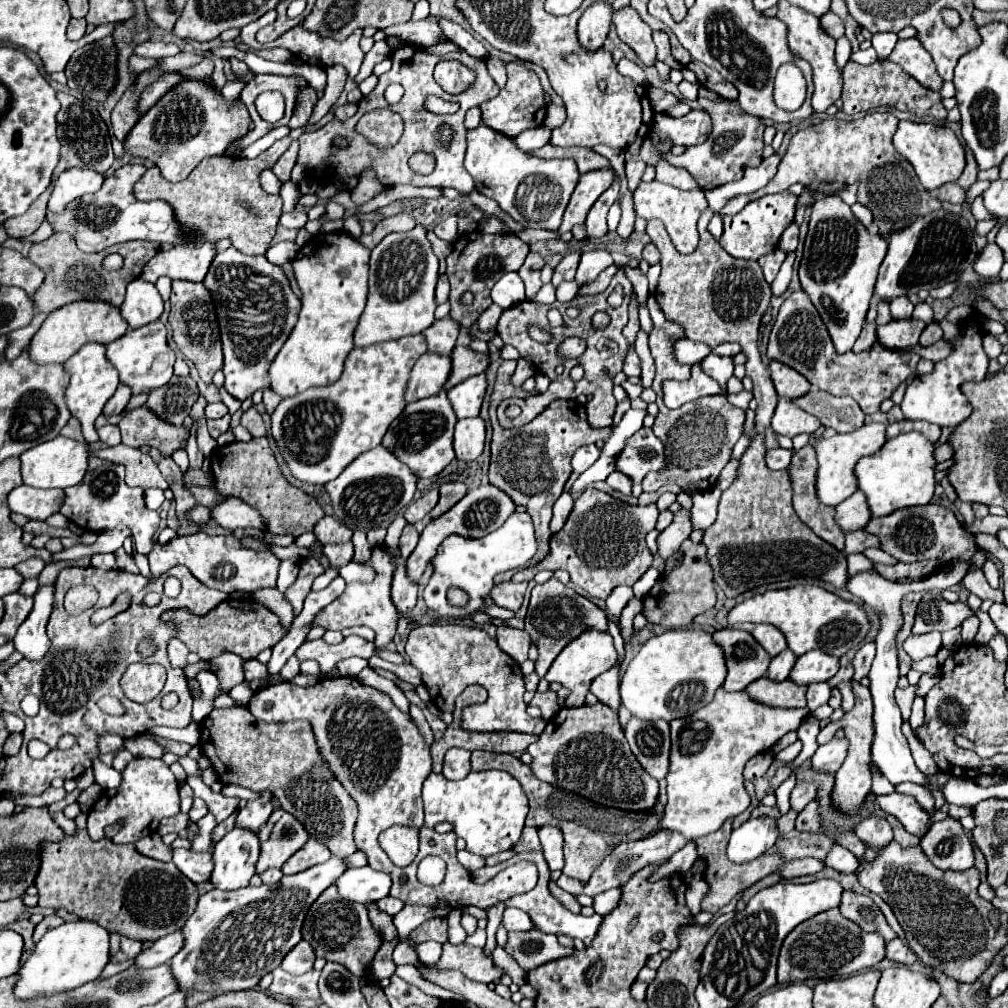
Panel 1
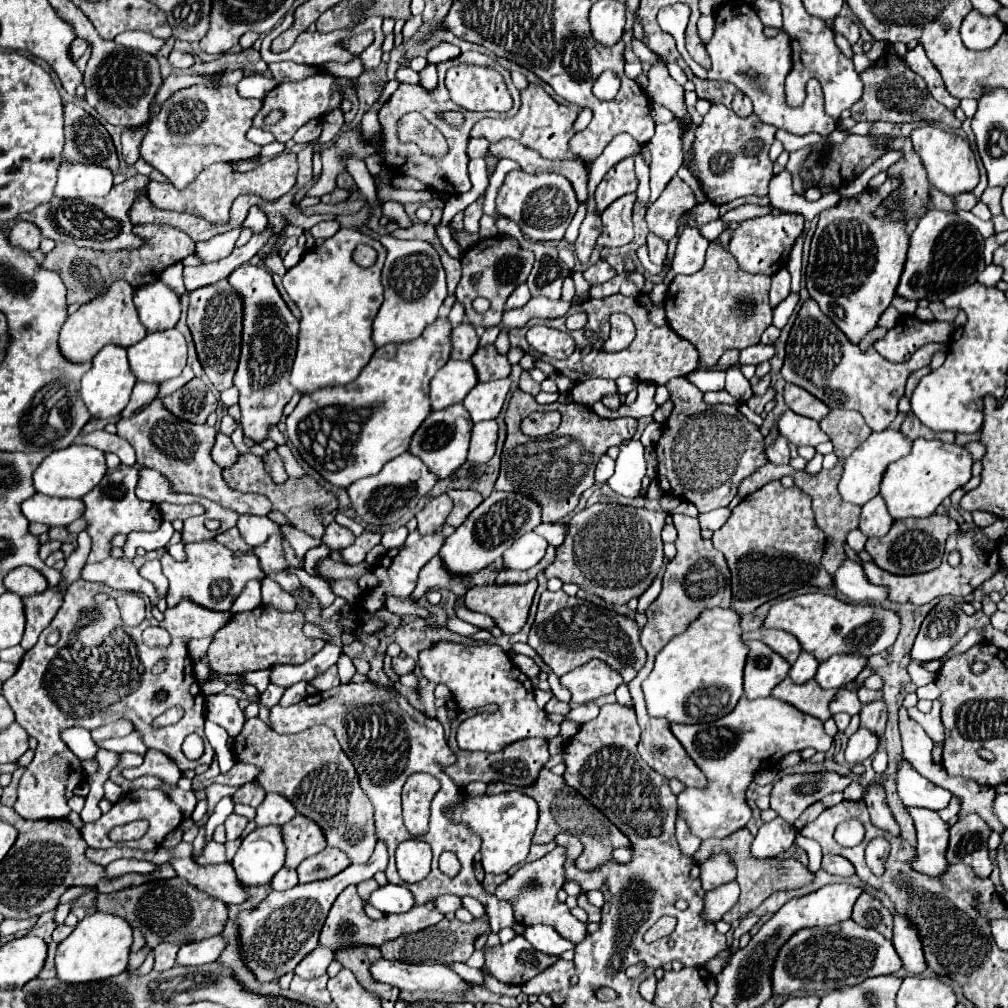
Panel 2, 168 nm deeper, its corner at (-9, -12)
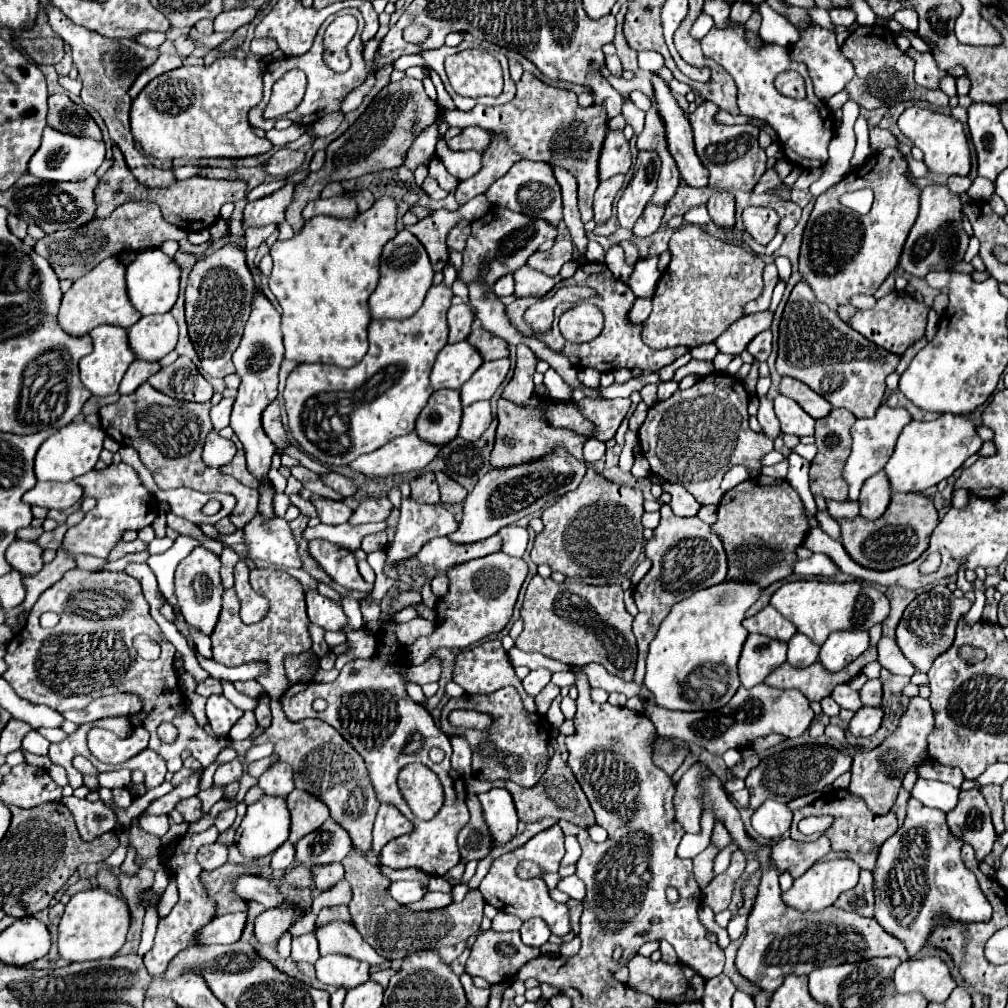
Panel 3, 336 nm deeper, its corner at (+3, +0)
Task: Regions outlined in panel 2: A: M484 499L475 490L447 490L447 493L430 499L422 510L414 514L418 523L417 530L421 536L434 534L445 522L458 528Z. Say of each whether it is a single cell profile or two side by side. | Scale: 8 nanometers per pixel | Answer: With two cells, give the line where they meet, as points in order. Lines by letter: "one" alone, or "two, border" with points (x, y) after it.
A: two, border (447, 492), (447, 496), (452, 502), (452, 509), (447, 515), (446, 521)

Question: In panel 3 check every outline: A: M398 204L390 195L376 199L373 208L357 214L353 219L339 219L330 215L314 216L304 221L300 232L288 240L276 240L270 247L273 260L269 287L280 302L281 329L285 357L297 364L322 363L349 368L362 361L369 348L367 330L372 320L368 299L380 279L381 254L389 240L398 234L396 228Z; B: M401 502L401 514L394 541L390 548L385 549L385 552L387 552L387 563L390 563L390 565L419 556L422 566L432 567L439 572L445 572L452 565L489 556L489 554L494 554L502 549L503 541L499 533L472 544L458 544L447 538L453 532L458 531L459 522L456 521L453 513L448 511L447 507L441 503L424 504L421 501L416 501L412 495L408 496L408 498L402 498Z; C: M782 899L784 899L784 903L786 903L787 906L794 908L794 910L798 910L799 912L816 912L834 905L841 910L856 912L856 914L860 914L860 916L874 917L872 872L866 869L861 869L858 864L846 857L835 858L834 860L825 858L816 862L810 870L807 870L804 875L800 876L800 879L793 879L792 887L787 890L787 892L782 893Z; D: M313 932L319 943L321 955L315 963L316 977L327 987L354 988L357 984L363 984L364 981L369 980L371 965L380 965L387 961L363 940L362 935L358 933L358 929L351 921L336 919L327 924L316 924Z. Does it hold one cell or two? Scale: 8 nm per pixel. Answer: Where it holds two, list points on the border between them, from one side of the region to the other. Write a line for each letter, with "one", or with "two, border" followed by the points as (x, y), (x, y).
A: one
B: two, border (446, 537), (444, 535), (432, 537), (418, 551), (419, 556)
C: two, border (861, 869), (857, 882), (844, 891), (833, 902), (834, 904)
D: two, border (321, 956), (332, 952), (339, 952), (365, 960), (370, 965)

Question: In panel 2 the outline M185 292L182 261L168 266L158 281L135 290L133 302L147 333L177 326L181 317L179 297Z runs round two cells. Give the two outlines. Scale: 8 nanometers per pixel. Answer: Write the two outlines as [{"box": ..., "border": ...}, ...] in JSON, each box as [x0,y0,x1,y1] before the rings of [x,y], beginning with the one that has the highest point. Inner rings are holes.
[{"box":[159,261,186,297],"border":[[[182,261],[168,266],[159,278],[163,284],[166,284],[170,290],[173,290],[179,297],[186,292],[186,288],[183,281],[183,265]]]},{"box":[133,280,181,333],"border":[[[160,280],[136,289],[133,302],[147,333],[175,328],[181,317],[179,296]]]}]

